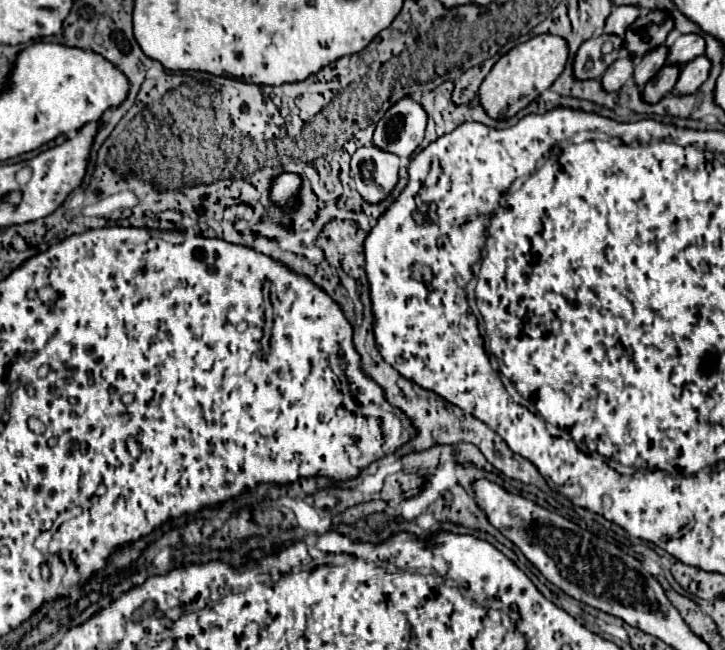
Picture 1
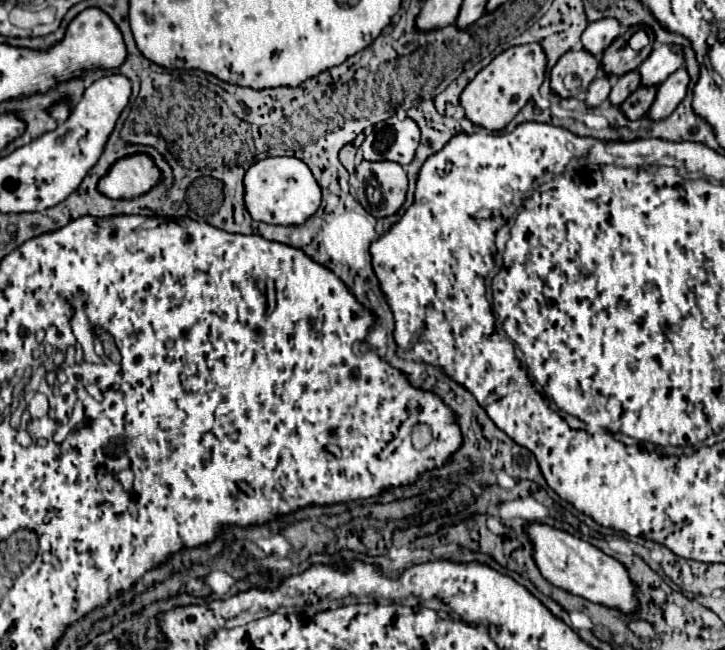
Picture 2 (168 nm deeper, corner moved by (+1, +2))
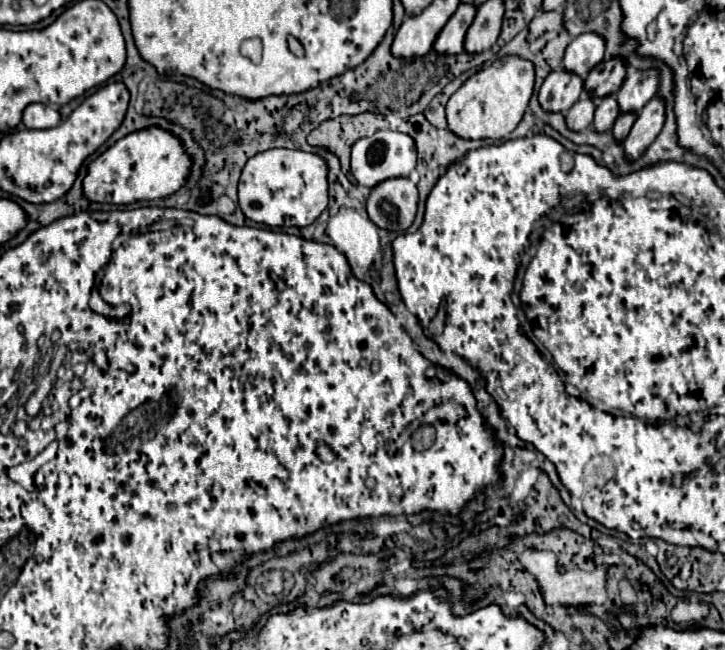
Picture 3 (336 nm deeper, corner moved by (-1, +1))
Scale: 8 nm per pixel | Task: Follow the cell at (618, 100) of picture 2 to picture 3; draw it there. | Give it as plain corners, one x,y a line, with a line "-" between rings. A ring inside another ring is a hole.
607,95
607,97
597,99
597,111
595,111
595,119
593,119
595,129
599,129
599,131
611,129
617,115
619,115
619,103
617,103
615,95

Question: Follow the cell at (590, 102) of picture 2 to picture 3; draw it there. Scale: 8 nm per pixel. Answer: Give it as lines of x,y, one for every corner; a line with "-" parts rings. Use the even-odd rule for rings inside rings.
581,93
579,101
567,111
567,125
573,131
583,131
593,123
595,113
595,99
589,93

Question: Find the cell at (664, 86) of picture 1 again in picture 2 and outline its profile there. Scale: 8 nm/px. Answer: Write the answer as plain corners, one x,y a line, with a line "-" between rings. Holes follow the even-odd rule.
639,86
623,104
621,104
621,112
625,114
625,118
629,120
637,120
641,116
647,114
647,110
651,108
653,100
655,100
655,92
657,88
655,86

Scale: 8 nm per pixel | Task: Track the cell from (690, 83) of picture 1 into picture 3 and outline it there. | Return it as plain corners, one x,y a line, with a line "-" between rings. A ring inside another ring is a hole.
655,95
643,107
641,115
637,115
631,133
623,141
623,147
627,149
627,157
637,159
639,153
643,153
643,149
647,149
653,143
653,139
661,133
663,125
665,125
665,101

